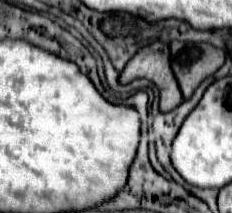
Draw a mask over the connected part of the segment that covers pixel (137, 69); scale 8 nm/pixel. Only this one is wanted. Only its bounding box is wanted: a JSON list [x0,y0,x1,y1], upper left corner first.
[119,41,183,111]

